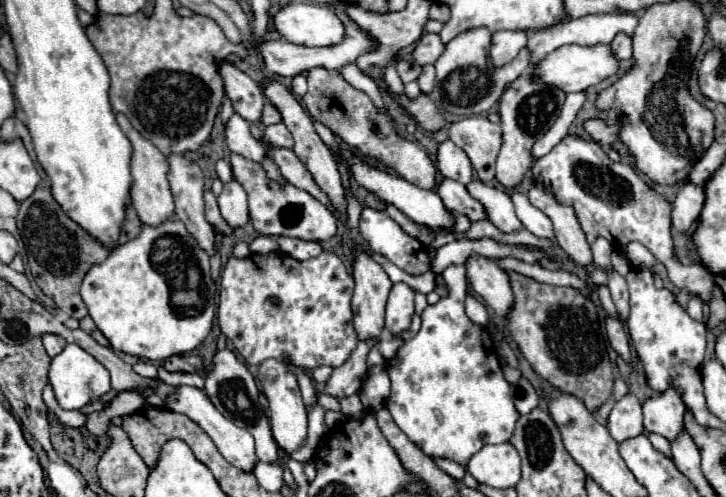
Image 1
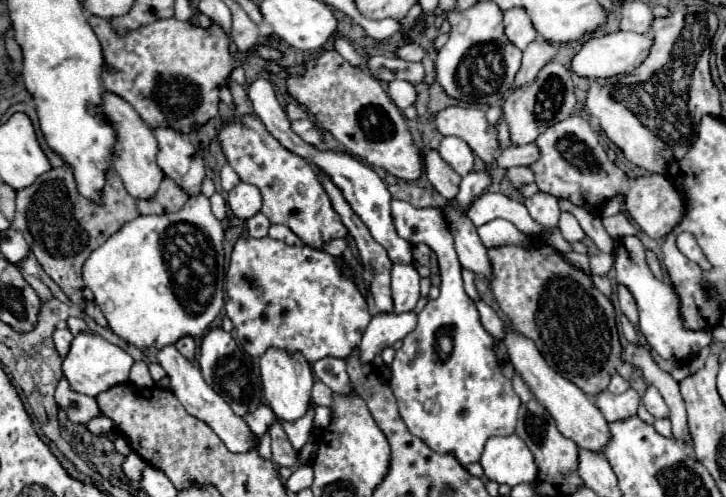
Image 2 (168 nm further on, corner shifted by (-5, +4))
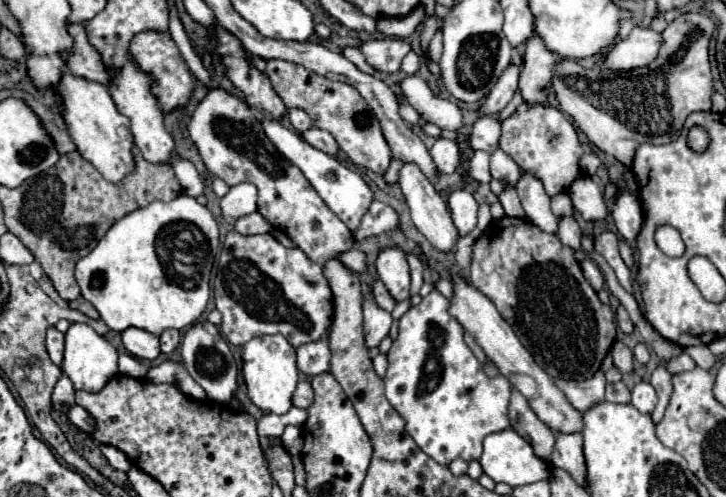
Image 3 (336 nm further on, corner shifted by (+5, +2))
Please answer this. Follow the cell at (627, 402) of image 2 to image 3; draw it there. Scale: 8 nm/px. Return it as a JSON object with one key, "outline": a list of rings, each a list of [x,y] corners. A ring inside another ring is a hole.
{"outline":[[[598,371],[590,381],[558,381],[556,385],[566,393],[568,401],[578,409],[578,411],[588,411],[594,405],[604,403],[604,373]]]}

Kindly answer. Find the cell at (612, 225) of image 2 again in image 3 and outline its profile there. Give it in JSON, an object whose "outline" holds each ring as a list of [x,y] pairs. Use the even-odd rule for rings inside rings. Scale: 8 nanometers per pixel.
{"outline":[[[580,177],[574,181],[574,185],[568,189],[568,195],[574,203],[574,209],[586,219],[586,221],[604,221],[608,217],[608,209],[602,197],[602,191],[590,177]]]}

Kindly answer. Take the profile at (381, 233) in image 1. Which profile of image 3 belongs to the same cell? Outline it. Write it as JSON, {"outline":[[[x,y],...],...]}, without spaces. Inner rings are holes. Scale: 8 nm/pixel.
{"outline":[[[262,117],[260,119],[262,129],[266,133],[266,137],[274,143],[274,147],[290,161],[294,163],[310,181],[310,185],[316,189],[316,193],[324,199],[324,203],[352,229],[352,233],[360,227],[360,221],[364,217],[364,213],[368,211],[368,207],[374,201],[374,193],[370,189],[370,185],[352,169],[348,169],[346,165],[342,165],[336,157],[308,145],[306,141],[302,141],[302,137],[296,131],[290,131],[286,127],[282,127],[278,121],[270,119],[270,117]]]}

